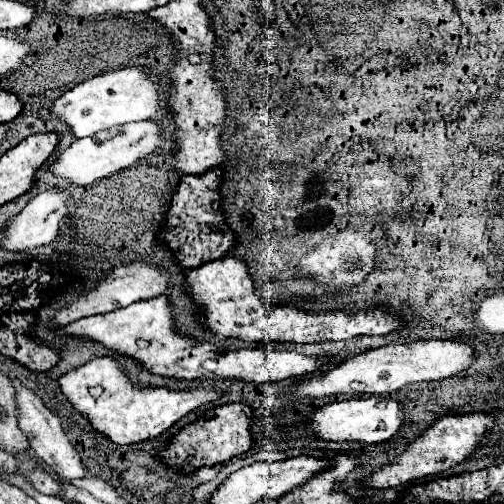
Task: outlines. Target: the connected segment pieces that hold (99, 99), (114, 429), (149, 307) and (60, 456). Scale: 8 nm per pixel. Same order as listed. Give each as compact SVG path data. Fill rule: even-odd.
M129 67L129 69L117 69L105 75L91 77L89 81L79 83L73 89L67 89L61 97L53 101L53 105L49 107L49 113L51 113L51 119L65 123L71 129L71 133L77 139L81 139L97 131L125 125L131 121L145 121L157 115L159 107L161 107L159 89L153 75L143 71L141 67Z
M97 357L83 367L67 371L59 377L59 389L79 411L89 425L111 439L117 445L133 445L145 439L153 439L177 423L183 415L191 413L203 403L215 401L221 393L217 389L193 389L193 391L169 391L163 387L135 387L127 381L127 375L119 363L111 357Z
M163 295L147 299L147 301L137 301L129 307L115 309L111 313L83 317L75 323L65 325L63 329L57 329L55 333L99 343L105 349L117 351L119 355L125 355L125 357L137 361L141 367L145 367L145 371L149 371L153 375L169 377L169 379L175 379L175 381L197 381L197 379L209 379L209 381L221 379L221 381L225 381L225 379L235 379L235 381L245 381L245 383L277 383L277 381L283 381L283 379L289 379L289 377L303 377L307 373L313 373L317 367L321 367L329 361L329 357L305 357L305 355L295 353L295 351L263 351L263 349L243 349L243 351L223 351L221 349L221 351L217 351L217 347L211 345L211 343L195 343L195 341L175 333L171 307L167 305L167 297L163 297Z
M13 381L13 383L17 387L17 405L21 411L19 427L31 435L31 451L35 453L35 457L39 457L49 467L49 471L53 471L59 477L59 483L71 483L75 479L81 479L85 475L85 471L83 471L79 453L73 449L67 435L63 433L61 421L41 403L41 399L33 391L23 387L19 381Z

